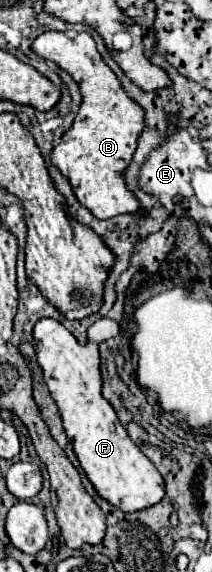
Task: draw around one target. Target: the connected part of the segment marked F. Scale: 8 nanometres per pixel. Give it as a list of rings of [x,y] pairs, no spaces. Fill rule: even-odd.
[[[39,319],[33,327],[33,343],[43,379],[57,401],[65,433],[95,491],[113,507],[133,513],[159,503],[165,483],[155,465],[129,439],[111,403],[101,395],[101,357],[97,345],[81,345],[75,335],[55,319]]]

